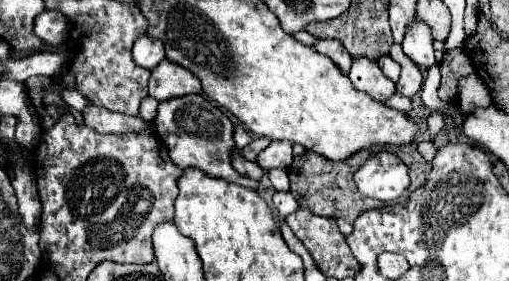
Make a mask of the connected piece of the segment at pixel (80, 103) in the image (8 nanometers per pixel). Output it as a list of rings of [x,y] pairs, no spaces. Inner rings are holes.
[[[65,91],[65,103],[69,103],[69,107],[83,111],[89,107],[89,99],[85,99],[79,91]]]

